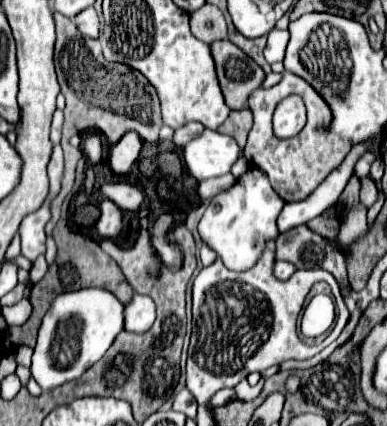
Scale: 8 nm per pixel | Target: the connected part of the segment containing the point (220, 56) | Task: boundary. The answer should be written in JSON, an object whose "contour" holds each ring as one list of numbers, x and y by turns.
{"contour":[[229,40,213,42,211,56,215,60,215,72,225,104,231,110,247,108,249,94,257,90,265,78,263,70]]}

